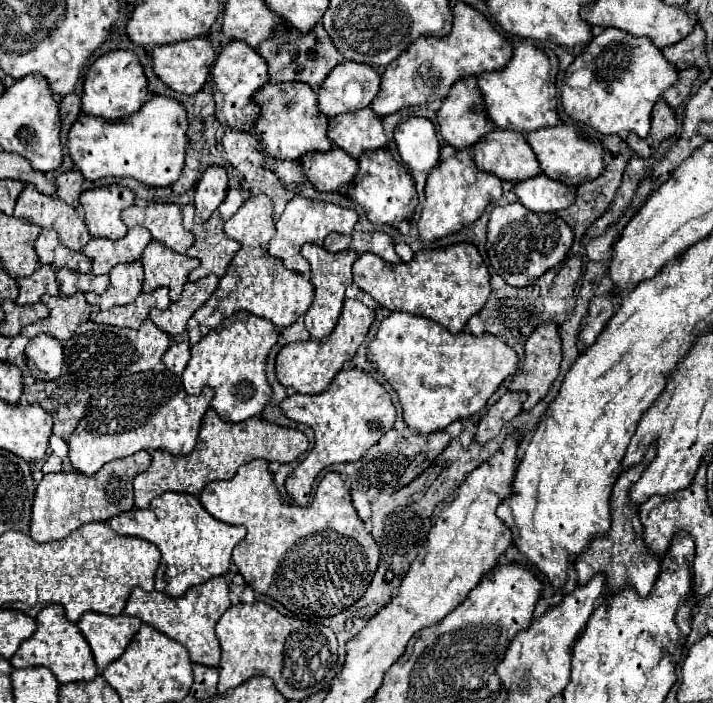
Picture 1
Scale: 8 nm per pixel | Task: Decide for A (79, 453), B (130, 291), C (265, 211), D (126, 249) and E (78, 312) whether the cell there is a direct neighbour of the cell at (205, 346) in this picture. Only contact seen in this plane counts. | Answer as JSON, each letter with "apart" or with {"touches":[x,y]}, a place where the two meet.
{"A":{"touches":[199,393]},"B":"apart","C":{"touches":[247,312]},"D":"apart","E":"apart"}

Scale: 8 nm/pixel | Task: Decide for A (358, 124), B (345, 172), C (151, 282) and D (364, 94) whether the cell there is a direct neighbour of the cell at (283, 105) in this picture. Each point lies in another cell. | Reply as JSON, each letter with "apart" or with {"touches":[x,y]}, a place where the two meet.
{"A":{"touches":[327,133]},"B":{"touches":[316,151]},"C":"apart","D":{"touches":[317,105]}}

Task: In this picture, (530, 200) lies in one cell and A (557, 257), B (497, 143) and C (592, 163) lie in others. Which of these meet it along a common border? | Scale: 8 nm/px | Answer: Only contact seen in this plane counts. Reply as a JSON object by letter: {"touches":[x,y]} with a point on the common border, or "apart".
{"A":{"touches":[536,212]},"B":{"touches":[528,178]},"C":{"touches":[557,180]}}

